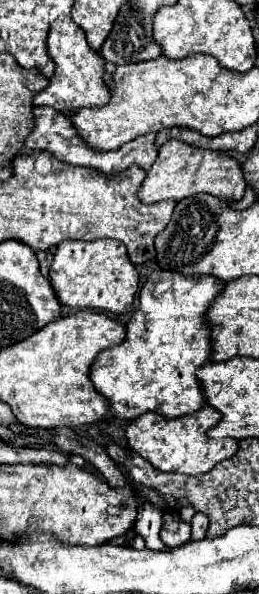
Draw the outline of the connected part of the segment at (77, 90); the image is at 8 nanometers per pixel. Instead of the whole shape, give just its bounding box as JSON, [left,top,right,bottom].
[34,16,110,112]

